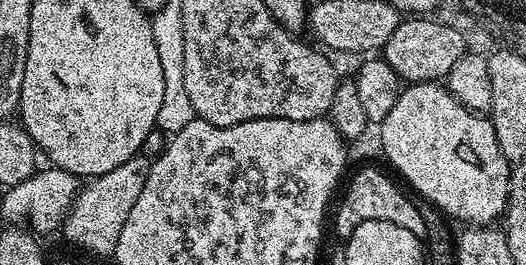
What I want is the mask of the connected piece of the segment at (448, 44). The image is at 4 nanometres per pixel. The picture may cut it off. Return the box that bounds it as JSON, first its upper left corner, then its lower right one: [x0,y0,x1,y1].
[384,18,468,84]

